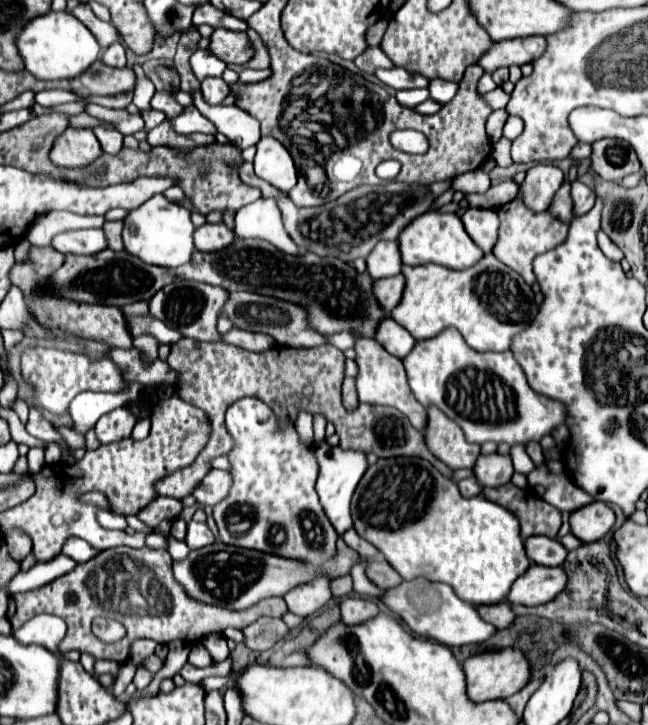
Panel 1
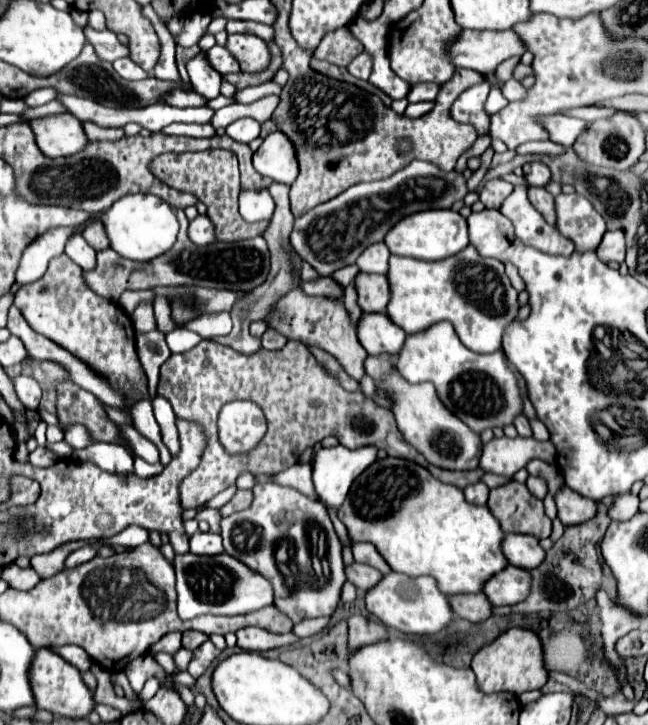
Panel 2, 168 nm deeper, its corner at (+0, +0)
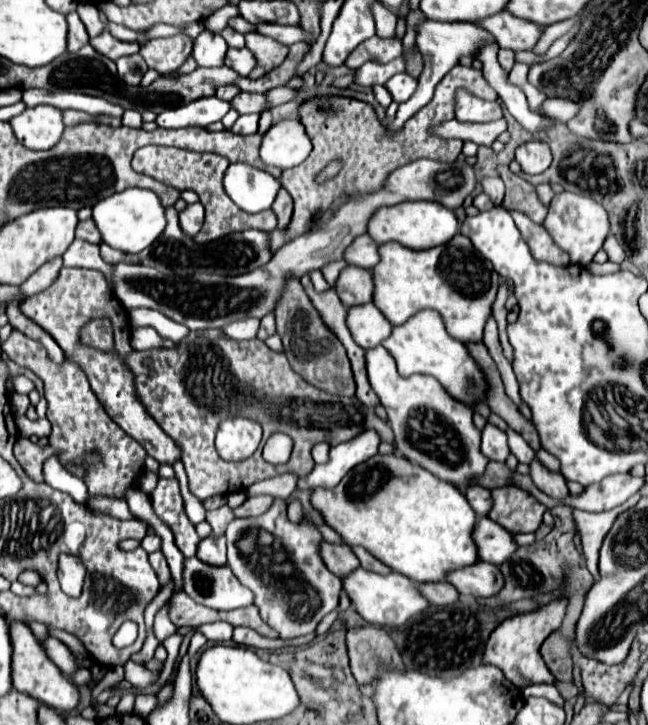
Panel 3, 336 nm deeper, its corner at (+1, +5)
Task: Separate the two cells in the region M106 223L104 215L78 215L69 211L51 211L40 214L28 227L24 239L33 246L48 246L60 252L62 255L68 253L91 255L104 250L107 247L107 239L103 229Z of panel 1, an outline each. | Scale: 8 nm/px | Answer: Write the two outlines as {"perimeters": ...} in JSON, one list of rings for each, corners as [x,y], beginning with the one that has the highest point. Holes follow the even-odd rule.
{"perimeters":[[[[51,211],[40,214],[28,227],[24,239],[33,246],[51,245],[51,238],[64,231],[103,228],[104,215],[78,215],[69,211]]],[[[103,228],[70,230],[53,236],[51,246],[62,255],[91,255],[106,249],[107,239]]]]}

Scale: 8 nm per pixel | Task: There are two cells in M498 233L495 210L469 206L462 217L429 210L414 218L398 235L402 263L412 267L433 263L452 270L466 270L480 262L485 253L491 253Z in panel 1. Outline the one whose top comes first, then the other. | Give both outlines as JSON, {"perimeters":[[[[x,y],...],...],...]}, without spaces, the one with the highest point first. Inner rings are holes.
{"perimeters":[[[[469,206],[462,214],[467,234],[484,253],[491,253],[499,233],[497,211]]],[[[429,210],[421,214],[400,232],[398,242],[403,265],[412,267],[433,263],[462,271],[475,266],[485,256],[485,253],[467,234],[461,217],[455,213],[444,214]]]]}

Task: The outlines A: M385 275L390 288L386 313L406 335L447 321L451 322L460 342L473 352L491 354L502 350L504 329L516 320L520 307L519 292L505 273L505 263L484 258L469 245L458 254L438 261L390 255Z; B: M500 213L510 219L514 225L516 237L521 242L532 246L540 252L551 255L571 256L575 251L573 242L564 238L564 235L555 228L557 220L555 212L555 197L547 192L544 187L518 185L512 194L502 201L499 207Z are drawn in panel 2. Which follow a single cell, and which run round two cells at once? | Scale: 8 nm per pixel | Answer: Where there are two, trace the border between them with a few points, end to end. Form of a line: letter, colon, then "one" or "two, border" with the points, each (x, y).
A: one
B: two, border (527, 186), (526, 194), (528, 201), (547, 223), (554, 225)

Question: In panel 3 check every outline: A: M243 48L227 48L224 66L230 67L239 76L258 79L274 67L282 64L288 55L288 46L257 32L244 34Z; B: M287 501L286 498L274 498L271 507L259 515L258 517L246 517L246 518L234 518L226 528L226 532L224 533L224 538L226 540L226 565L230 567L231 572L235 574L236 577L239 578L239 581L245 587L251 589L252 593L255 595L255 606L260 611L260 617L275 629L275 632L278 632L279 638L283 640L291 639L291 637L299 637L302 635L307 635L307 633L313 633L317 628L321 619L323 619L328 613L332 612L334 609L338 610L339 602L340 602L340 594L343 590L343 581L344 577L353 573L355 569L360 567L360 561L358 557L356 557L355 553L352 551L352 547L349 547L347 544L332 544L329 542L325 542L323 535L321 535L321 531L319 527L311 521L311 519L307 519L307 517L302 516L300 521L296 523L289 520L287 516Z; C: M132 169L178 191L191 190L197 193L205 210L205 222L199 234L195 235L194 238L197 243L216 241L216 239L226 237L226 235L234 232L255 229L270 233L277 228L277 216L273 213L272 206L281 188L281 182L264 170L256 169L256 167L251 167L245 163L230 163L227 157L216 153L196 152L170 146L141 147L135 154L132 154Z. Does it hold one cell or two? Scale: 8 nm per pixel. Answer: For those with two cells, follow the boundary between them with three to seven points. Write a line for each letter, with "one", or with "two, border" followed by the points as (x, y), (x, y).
A: two, border (243, 46), (250, 51), (255, 60), (254, 66), (248, 73), (249, 75)
B: two, border (324, 541), (320, 545), (319, 556), (323, 563), (341, 579)
C: two, border (230, 163), (222, 181), (226, 194), (247, 212), (256, 213), (271, 209)

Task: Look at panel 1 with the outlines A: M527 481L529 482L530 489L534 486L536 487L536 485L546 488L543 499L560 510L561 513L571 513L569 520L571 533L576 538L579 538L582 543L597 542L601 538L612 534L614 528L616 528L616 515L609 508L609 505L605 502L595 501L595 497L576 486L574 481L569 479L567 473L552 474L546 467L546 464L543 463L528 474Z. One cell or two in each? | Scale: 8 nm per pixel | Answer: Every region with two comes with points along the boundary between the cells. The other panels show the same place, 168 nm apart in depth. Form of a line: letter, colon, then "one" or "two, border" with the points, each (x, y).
A: two, border (595, 501), (583, 507), (571, 513)

